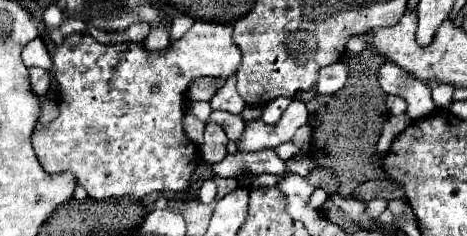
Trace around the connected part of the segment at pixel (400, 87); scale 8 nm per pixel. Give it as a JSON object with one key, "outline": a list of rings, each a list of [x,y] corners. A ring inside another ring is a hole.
{"outline":[[[384,63],[380,67],[380,87],[388,95],[398,95],[406,99],[408,103],[408,115],[412,119],[422,119],[424,115],[430,115],[434,111],[430,87],[426,83],[420,83],[418,79],[412,79],[410,75],[404,75],[404,69],[396,67],[394,63]]]}

